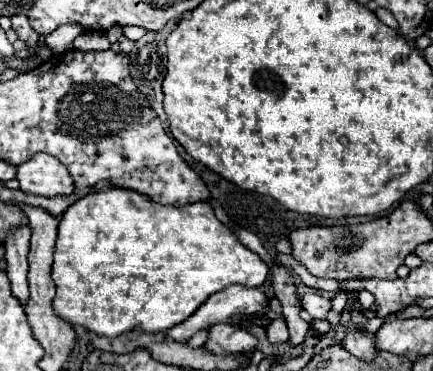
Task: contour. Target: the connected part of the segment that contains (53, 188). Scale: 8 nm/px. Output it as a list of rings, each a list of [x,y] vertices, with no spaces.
[[[36,153],[32,159],[22,163],[16,179],[20,181],[20,189],[32,195],[56,197],[74,193],[74,183],[68,169],[48,153]]]

